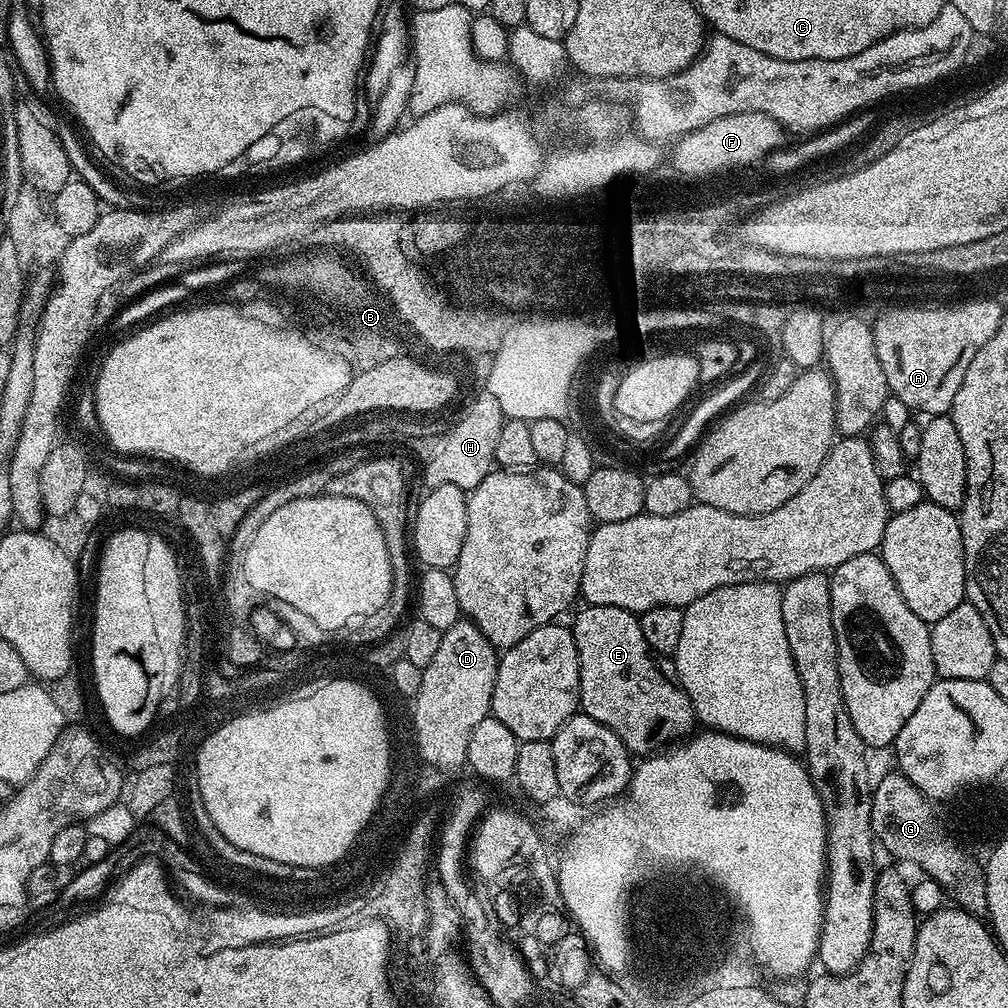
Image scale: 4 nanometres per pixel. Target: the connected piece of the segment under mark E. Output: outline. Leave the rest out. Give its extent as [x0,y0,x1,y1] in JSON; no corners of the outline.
[570,604,697,758]

